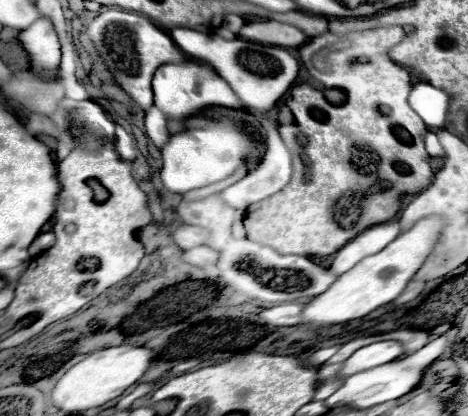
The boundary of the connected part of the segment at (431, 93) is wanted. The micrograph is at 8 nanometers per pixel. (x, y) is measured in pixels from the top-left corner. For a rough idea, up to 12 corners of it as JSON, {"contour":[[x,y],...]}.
{"contour":[[418,81],[408,103],[428,127],[444,127],[448,95]]}

